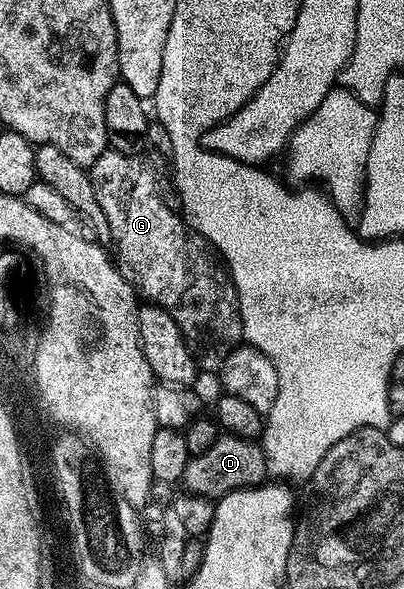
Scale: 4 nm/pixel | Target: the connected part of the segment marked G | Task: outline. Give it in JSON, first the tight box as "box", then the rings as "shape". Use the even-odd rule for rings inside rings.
{"box":[90,148,244,371],"shape":[[[109,148],[102,156],[98,156],[98,160],[94,160],[90,173],[98,204],[102,204],[102,212],[106,212],[106,224],[110,224],[114,261],[121,276],[145,303],[161,306],[170,312],[170,316],[174,316],[174,324],[178,324],[201,371],[219,371],[226,356],[230,356],[230,352],[241,345],[244,336],[236,285],[232,283],[231,273],[220,255],[213,250],[205,235],[193,229],[177,211],[162,204],[152,167],[143,157]]]}

